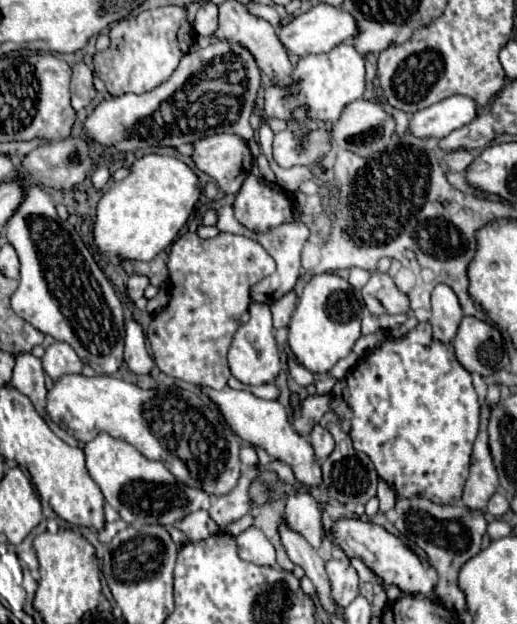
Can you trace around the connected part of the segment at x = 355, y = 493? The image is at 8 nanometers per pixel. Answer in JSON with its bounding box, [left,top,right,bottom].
[320,412,378,504]

